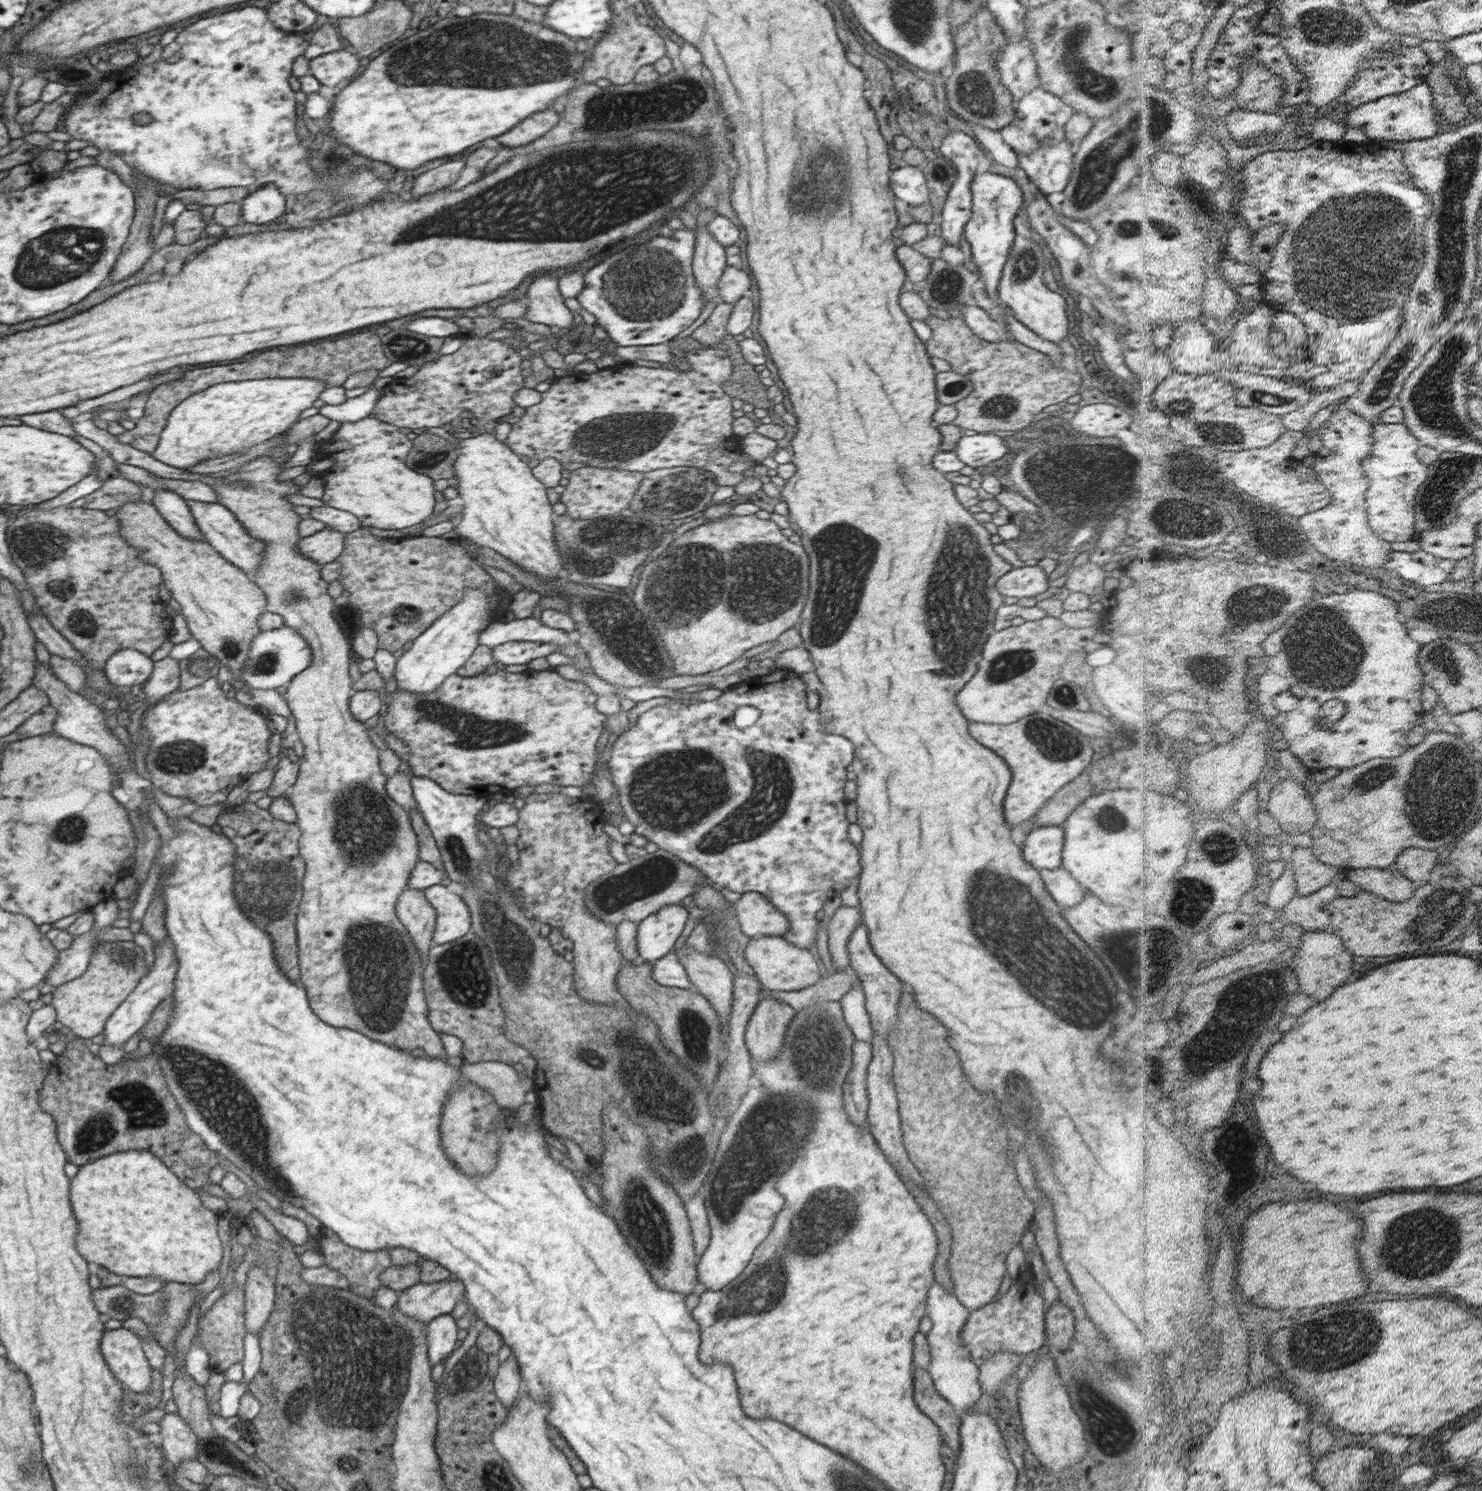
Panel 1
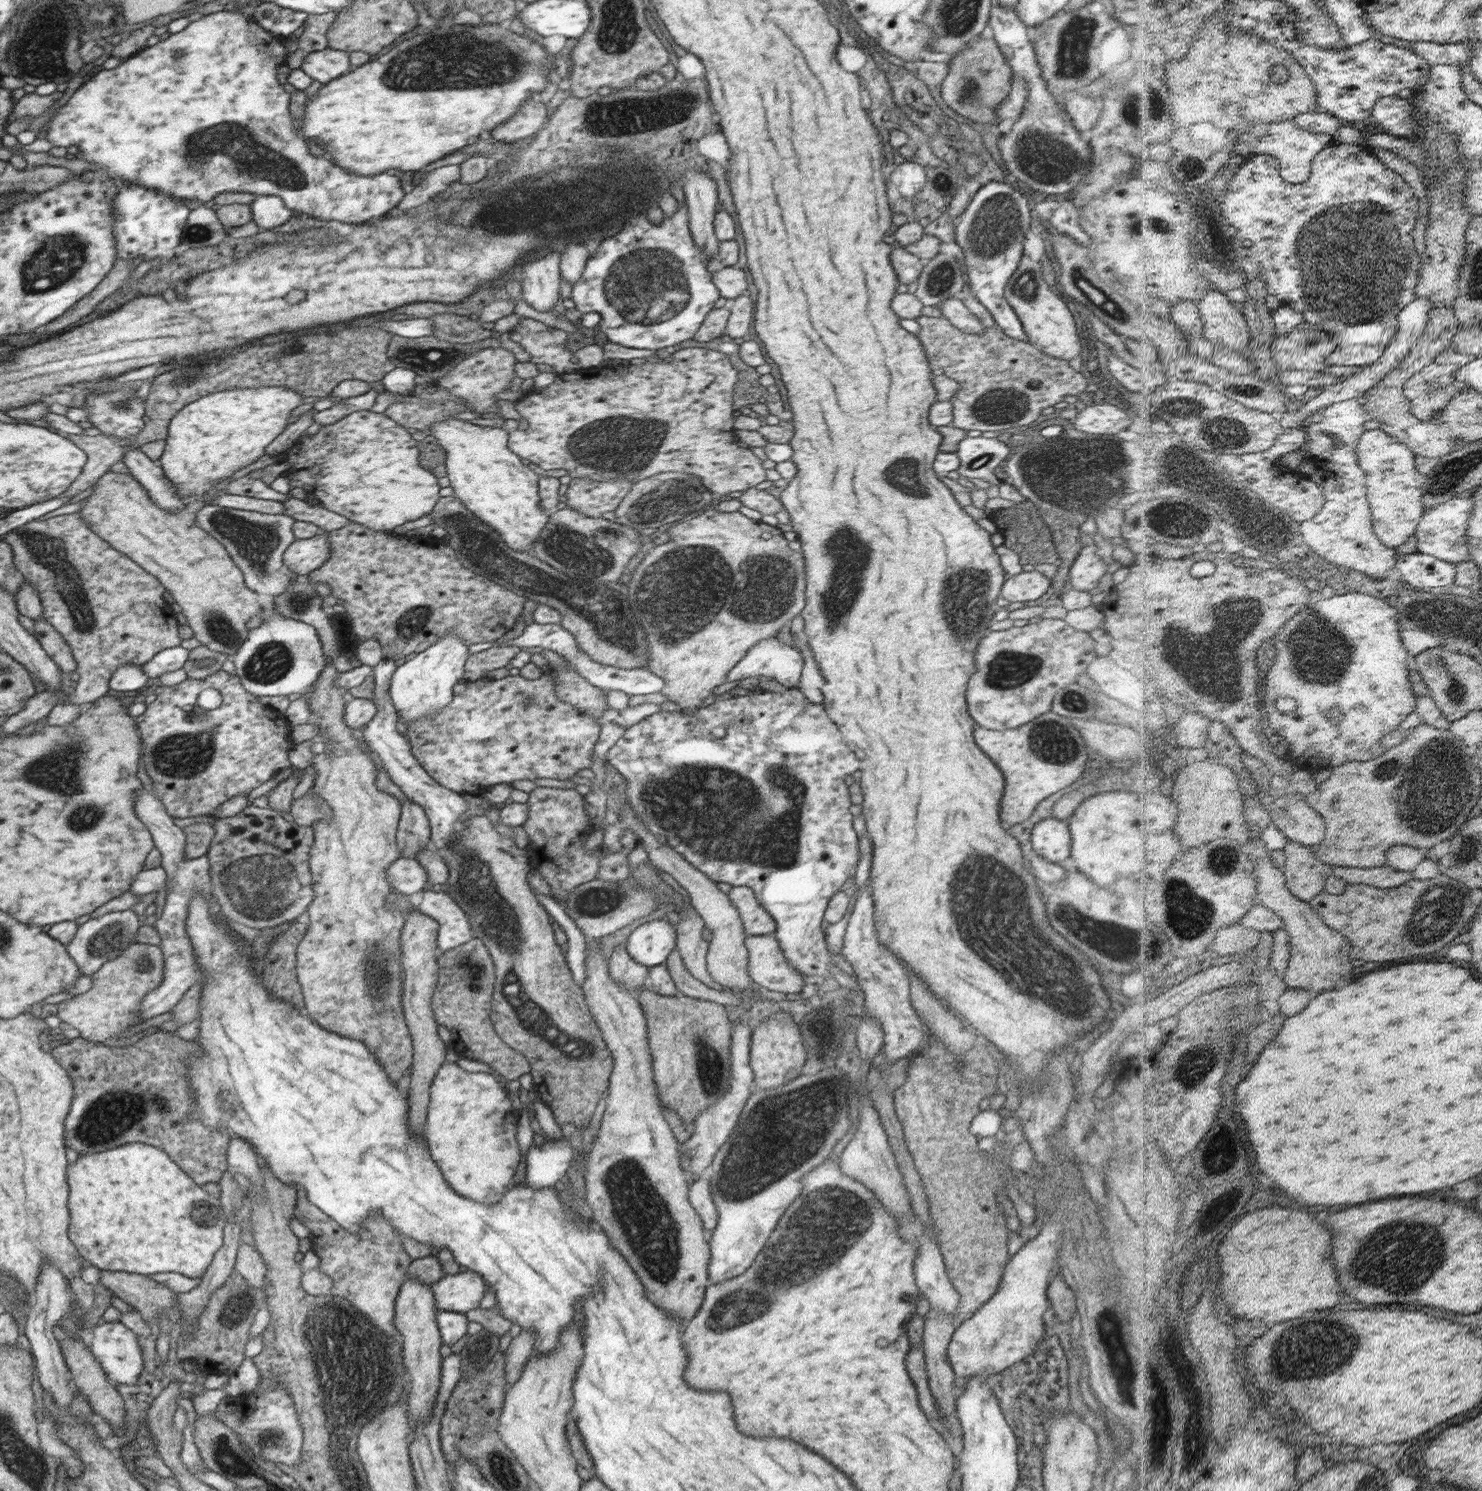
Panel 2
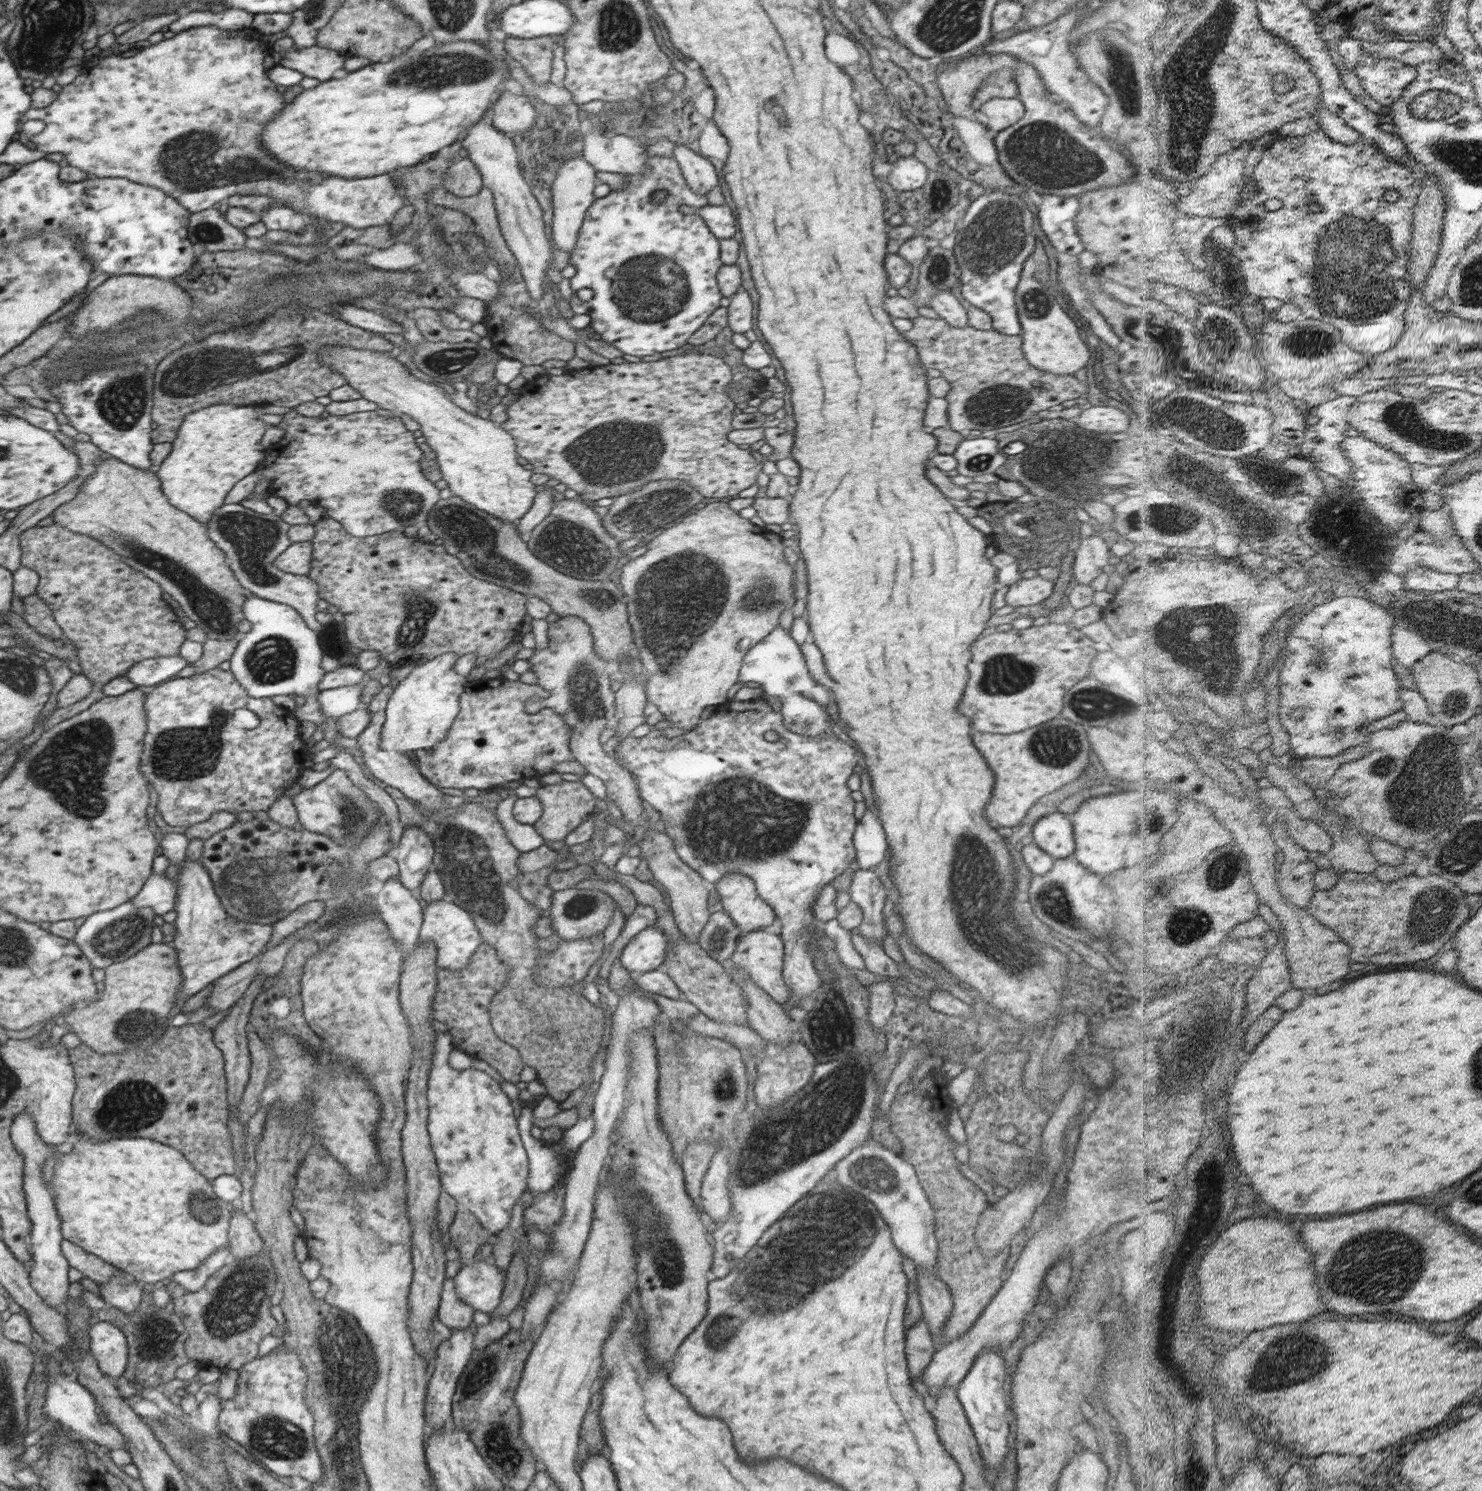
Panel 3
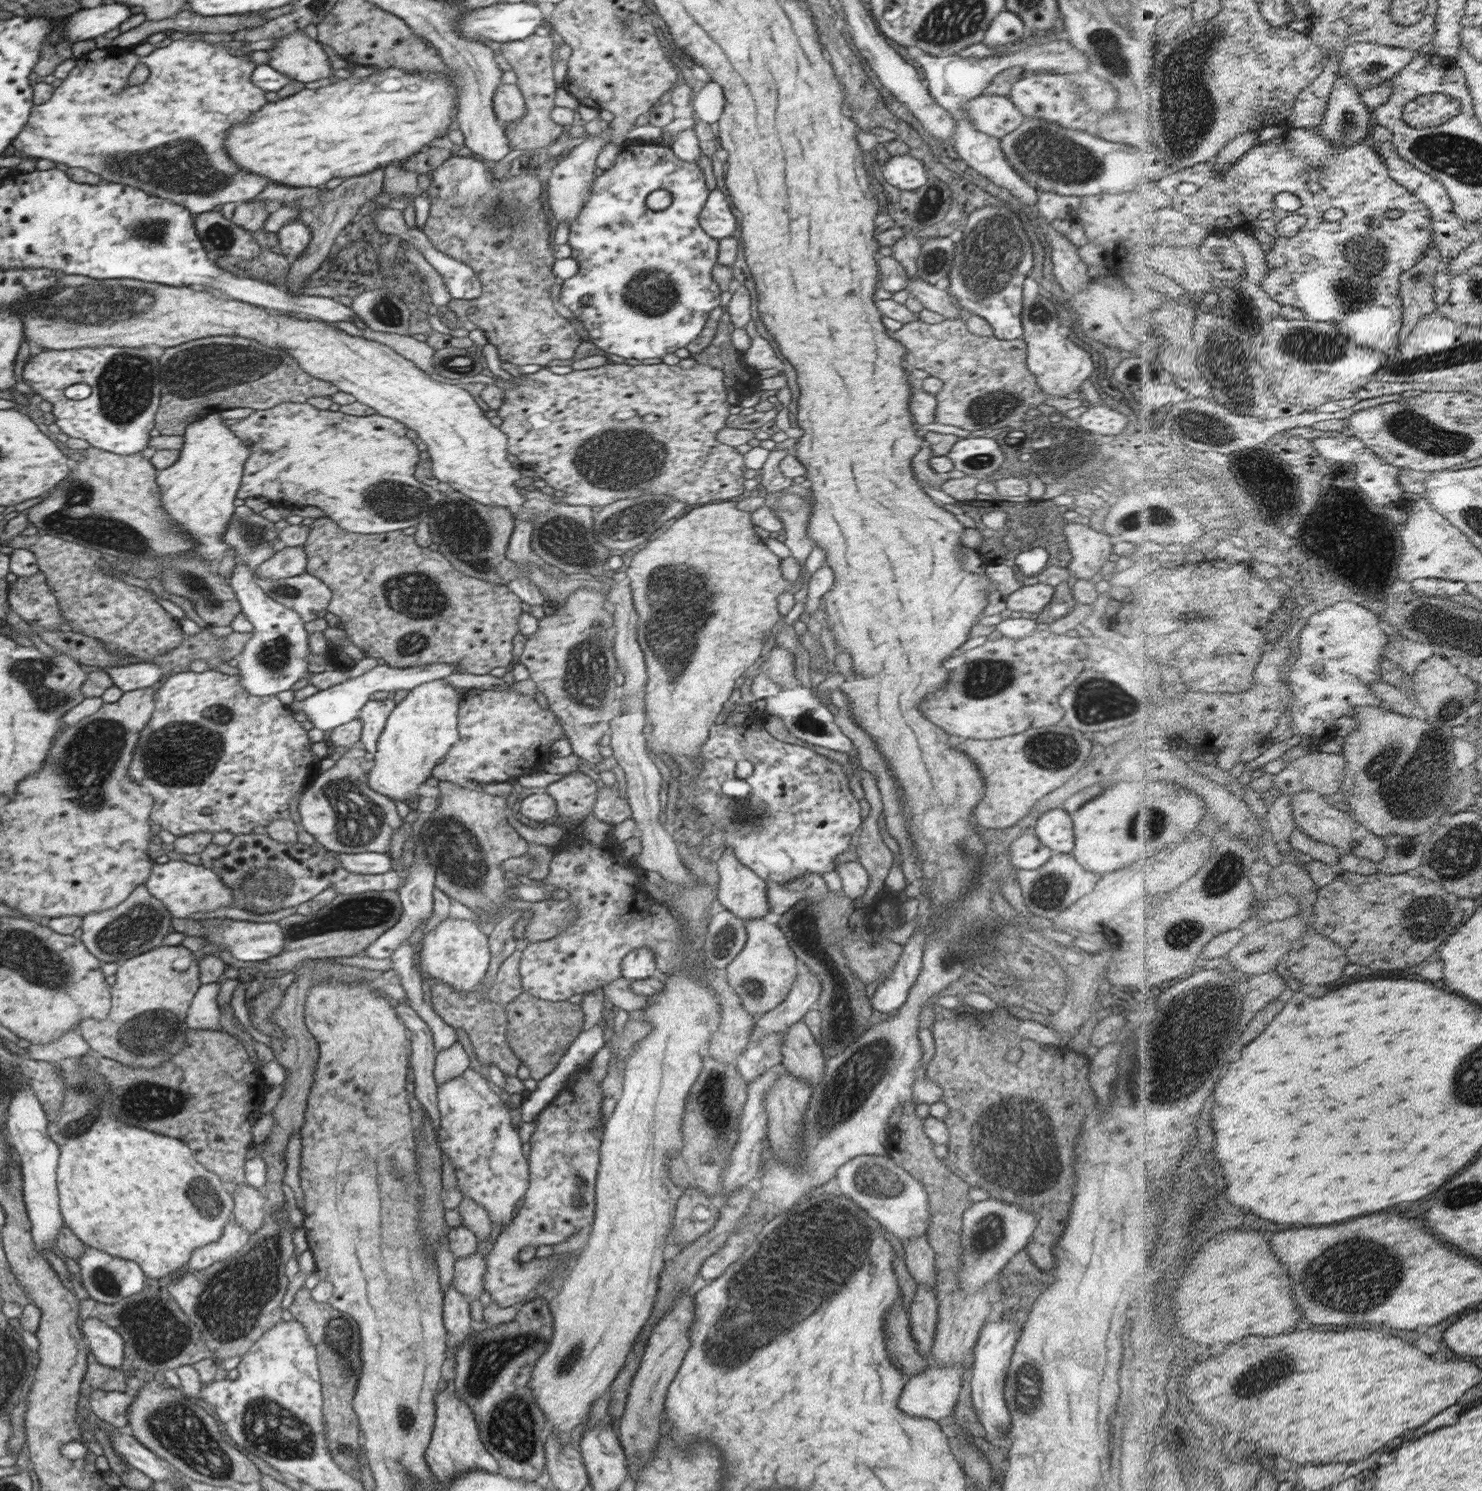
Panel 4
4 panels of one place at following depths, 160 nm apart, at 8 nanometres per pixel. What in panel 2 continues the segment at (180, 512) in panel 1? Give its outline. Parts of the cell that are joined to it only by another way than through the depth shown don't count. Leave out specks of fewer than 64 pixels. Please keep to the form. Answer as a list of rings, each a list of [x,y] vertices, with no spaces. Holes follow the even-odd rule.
[[[132,447],[124,451],[123,462],[129,473],[148,491],[150,498],[162,510],[182,512],[186,504],[177,495],[173,482],[164,474],[158,462],[150,460],[140,447]]]

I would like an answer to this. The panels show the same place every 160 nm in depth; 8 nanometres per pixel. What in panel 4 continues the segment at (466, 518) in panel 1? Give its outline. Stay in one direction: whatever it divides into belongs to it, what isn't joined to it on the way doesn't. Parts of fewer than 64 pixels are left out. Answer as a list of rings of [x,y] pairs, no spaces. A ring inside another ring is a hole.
[[[62,275],[57,283],[50,287],[49,289],[43,290],[39,293],[30,294],[26,303],[27,312],[22,314],[19,311],[19,315],[21,315],[22,320],[22,332],[23,338],[30,344],[31,347],[41,348],[44,350],[68,350],[68,349],[81,349],[89,346],[92,348],[93,346],[102,346],[102,344],[106,344],[106,346],[123,346],[123,347],[132,347],[132,348],[140,348],[142,346],[152,346],[152,344],[156,344],[160,348],[170,348],[172,346],[178,346],[178,344],[184,344],[184,342],[190,342],[190,340],[198,340],[198,338],[208,338],[210,336],[241,336],[242,338],[250,338],[267,346],[268,348],[277,348],[278,350],[286,350],[292,358],[299,364],[302,371],[306,371],[308,374],[312,375],[314,378],[318,380],[323,380],[324,382],[331,382],[336,385],[336,388],[340,392],[344,392],[346,394],[351,394],[352,397],[355,398],[356,401],[373,408],[377,414],[380,416],[386,416],[388,418],[393,418],[398,422],[406,425],[410,430],[415,430],[418,433],[418,440],[424,442],[426,446],[428,446],[430,460],[433,462],[433,475],[440,480],[440,482],[446,482],[455,491],[461,492],[465,494],[468,498],[475,500],[483,505],[488,506],[501,506],[506,507],[511,511],[518,511],[519,508],[524,504],[525,498],[523,494],[519,493],[520,488],[516,487],[513,482],[516,480],[520,480],[522,475],[520,475],[520,471],[508,461],[508,441],[507,434],[502,432],[500,428],[492,425],[490,423],[490,419],[487,418],[482,409],[478,407],[478,404],[474,401],[474,396],[470,394],[470,391],[464,390],[460,385],[452,385],[452,383],[444,383],[438,380],[434,380],[431,378],[428,373],[425,373],[423,370],[420,370],[412,361],[406,360],[403,356],[400,356],[397,352],[394,352],[389,346],[385,344],[374,342],[372,340],[368,340],[364,337],[356,337],[348,335],[348,333],[341,331],[340,329],[333,329],[328,323],[319,321],[313,318],[304,317],[304,319],[299,319],[299,316],[291,317],[290,315],[283,312],[275,312],[273,314],[267,314],[266,309],[263,307],[257,307],[242,301],[230,299],[225,295],[220,296],[213,291],[209,291],[207,289],[200,289],[197,287],[183,287],[183,286],[168,286],[164,284],[158,284],[155,282],[134,282],[134,279],[104,279],[104,280],[94,280],[94,278],[90,278],[88,276],[80,276],[80,275]]]

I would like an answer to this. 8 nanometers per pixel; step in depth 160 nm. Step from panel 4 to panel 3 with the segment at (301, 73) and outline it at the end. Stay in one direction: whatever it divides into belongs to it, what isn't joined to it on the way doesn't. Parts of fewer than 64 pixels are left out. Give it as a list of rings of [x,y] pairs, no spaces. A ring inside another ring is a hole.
[[[317,45],[302,50],[293,47],[282,53],[282,56],[279,65],[296,70],[304,77],[315,78],[321,82],[334,79],[334,74],[345,68],[346,56]]]

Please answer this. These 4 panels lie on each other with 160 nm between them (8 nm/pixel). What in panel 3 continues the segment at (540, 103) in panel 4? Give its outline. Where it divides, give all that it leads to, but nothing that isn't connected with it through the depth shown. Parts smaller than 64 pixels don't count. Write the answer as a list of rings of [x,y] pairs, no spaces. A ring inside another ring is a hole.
[[[508,36],[505,39],[508,58],[522,66],[538,86],[550,81],[554,47],[555,43],[548,36],[530,39]]]

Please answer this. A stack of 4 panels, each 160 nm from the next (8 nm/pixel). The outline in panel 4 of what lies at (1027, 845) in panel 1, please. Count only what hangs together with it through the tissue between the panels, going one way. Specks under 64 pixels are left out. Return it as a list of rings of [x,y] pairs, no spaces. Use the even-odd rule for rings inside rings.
[[[1050,810],[1037,817],[1035,835],[1054,852],[1070,853],[1075,845],[1072,818],[1064,810]]]

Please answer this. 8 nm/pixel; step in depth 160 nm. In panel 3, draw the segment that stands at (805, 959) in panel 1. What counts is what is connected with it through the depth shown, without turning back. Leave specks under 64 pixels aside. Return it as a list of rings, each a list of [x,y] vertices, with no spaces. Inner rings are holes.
[[[758,929],[749,933],[744,932],[743,939],[739,941],[730,959],[735,968],[741,968],[751,982],[757,984],[776,1004],[783,1007],[791,996],[790,989],[788,989],[783,978],[784,955],[785,946],[782,937],[778,934],[766,932],[765,929]]]

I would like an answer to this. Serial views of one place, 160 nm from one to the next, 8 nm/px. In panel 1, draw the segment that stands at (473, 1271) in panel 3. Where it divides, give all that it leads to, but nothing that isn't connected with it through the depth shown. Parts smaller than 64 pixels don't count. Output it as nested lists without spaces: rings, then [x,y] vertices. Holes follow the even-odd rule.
[[[443,1280],[422,1283],[398,1292],[395,1305],[412,1318],[428,1322],[440,1315],[450,1315],[458,1302],[465,1298],[465,1286],[461,1280]]]

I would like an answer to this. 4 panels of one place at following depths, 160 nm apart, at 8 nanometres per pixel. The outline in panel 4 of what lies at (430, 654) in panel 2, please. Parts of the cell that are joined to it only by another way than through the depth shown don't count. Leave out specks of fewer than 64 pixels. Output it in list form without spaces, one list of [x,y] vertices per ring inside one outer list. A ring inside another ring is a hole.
[[[442,679],[432,680],[415,686],[400,703],[395,705],[382,734],[378,737],[377,751],[371,756],[374,766],[367,772],[367,783],[374,792],[392,801],[396,799],[396,801],[409,804],[411,800],[419,797],[418,786],[433,776],[434,768],[449,753],[450,747],[459,741],[457,718],[462,696],[456,689]]]

